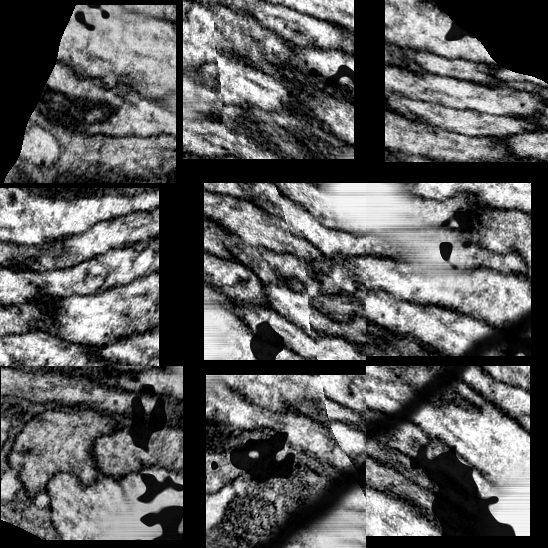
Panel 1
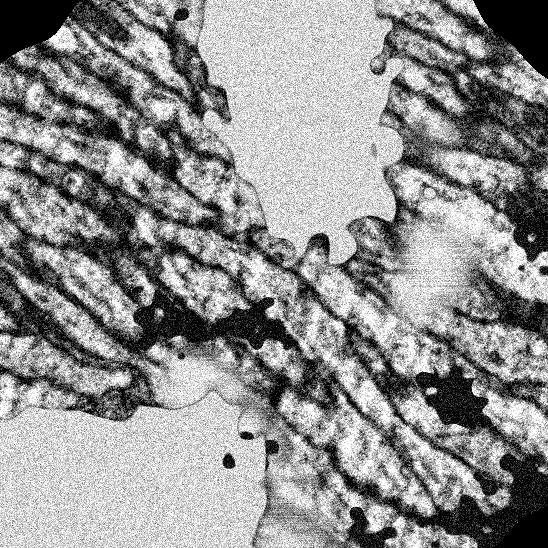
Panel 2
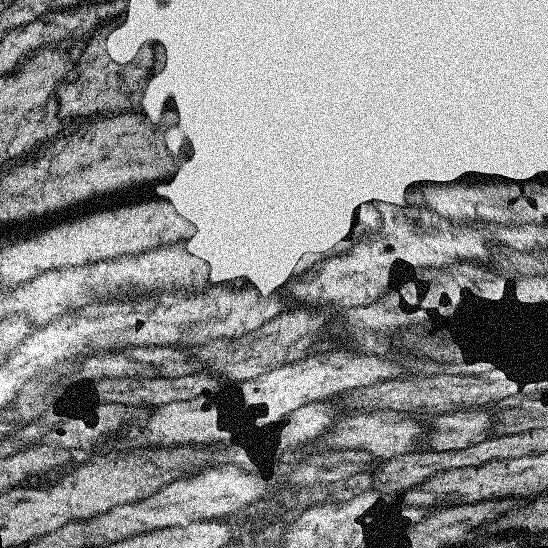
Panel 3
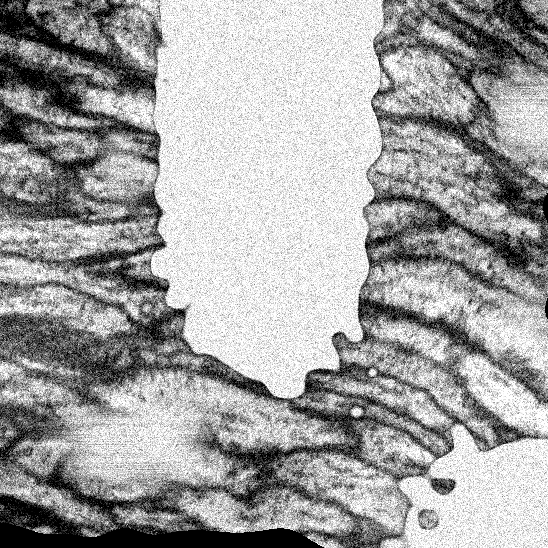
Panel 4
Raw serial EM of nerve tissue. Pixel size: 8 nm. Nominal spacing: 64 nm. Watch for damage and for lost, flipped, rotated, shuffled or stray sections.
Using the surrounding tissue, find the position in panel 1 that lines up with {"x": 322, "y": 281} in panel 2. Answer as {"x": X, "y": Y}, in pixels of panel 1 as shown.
{"x": 392, "y": 316}

